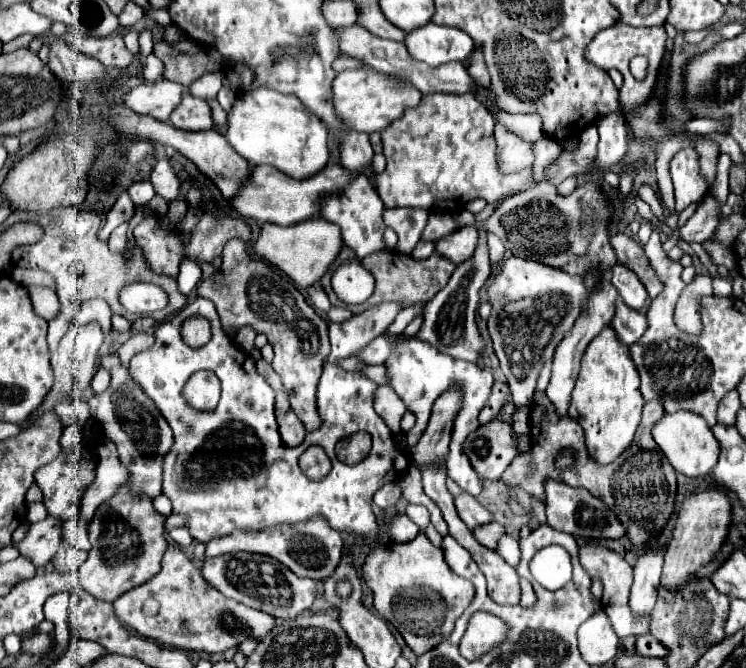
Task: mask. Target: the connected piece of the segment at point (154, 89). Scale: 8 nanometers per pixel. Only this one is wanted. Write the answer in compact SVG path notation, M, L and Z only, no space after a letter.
M161 79L133 87L125 95L125 105L139 115L151 115L157 121L167 121L171 111L183 97L183 85Z

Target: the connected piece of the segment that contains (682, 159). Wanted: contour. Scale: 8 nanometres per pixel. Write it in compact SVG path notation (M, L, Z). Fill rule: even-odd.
M693 148L680 150L670 162L674 187L675 211L681 213L691 203L697 203L708 192L708 183L701 177L697 152Z

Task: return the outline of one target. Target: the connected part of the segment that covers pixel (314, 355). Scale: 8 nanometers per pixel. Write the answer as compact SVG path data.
M231 239L221 257L219 269L197 285L199 297L207 297L215 303L225 331L251 325L269 337L269 343L275 349L273 369L283 379L291 409L303 421L307 431L317 429L321 425L315 405L317 381L321 377L323 359L331 349L327 341L327 321L305 301L285 273L275 271L261 259L251 259L241 239Z

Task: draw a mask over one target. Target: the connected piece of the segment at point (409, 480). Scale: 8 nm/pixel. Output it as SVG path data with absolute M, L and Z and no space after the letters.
M415 465L409 467L409 471L405 473L405 477L399 481L403 497L409 497L409 503L421 503L429 509L431 513L431 523L435 525L435 529L439 531L439 507L423 493L421 487L421 477L419 477L419 469Z

